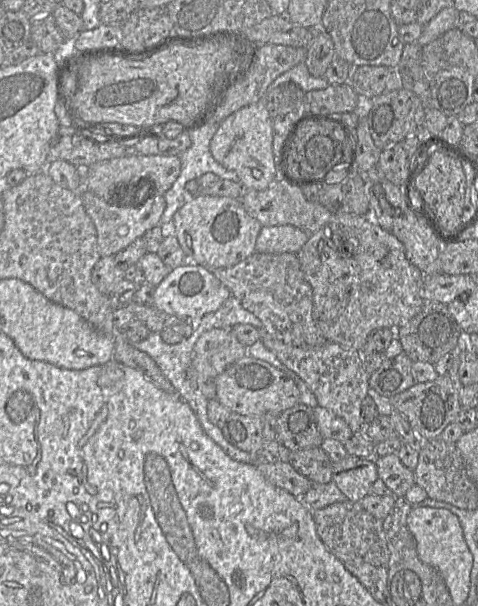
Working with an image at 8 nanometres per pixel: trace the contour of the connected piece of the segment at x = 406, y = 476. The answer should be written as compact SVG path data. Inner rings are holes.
M398 454L375 458L375 464L378 477L396 498L404 498L407 491L415 485L414 472L401 462Z

